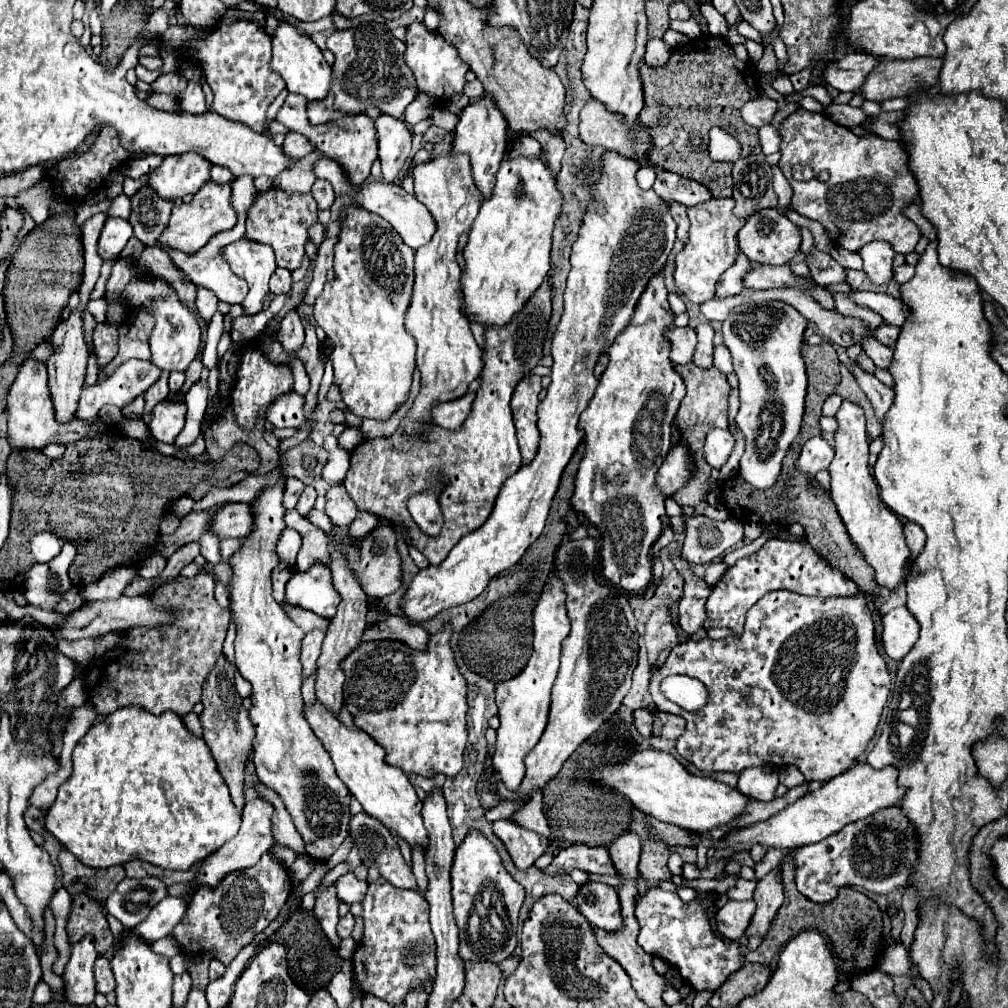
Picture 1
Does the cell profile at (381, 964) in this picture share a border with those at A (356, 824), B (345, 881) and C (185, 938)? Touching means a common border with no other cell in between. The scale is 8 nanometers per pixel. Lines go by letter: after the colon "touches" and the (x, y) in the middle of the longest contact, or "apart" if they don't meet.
A: touches (397, 886)
B: touches (366, 893)
C: apart

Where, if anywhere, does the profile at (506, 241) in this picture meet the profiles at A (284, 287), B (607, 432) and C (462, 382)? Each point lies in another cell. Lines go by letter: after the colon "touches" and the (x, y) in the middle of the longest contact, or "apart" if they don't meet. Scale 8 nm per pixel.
A: apart
B: apart
C: touches (463, 297)

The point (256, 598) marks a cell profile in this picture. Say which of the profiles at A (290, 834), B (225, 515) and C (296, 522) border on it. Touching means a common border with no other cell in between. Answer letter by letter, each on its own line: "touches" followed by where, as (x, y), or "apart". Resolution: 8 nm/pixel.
A: touches (285, 809)
B: touches (253, 521)
C: touches (283, 520)

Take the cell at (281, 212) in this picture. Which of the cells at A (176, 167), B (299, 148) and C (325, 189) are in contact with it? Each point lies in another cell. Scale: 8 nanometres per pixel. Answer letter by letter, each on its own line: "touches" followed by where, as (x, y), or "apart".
A: apart
B: apart
C: touches (314, 200)

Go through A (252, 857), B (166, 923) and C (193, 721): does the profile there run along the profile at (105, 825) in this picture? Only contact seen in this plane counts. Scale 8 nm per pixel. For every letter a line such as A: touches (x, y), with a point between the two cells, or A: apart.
A: touches (227, 840)
B: apart
C: touches (189, 729)

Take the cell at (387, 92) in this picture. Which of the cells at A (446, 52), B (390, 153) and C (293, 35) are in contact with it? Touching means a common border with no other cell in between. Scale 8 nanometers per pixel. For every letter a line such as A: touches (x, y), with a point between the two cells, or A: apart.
A: touches (409, 66)
B: touches (392, 116)
C: touches (327, 90)

